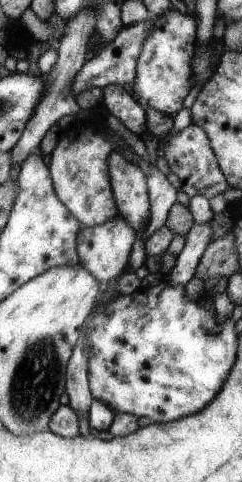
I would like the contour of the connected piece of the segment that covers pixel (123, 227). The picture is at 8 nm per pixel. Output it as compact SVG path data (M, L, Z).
M120 215L107 220L104 224L83 226L76 243L77 252L80 252L80 266L104 283L119 278L129 269L129 254L133 250L133 242L135 242L135 228Z

